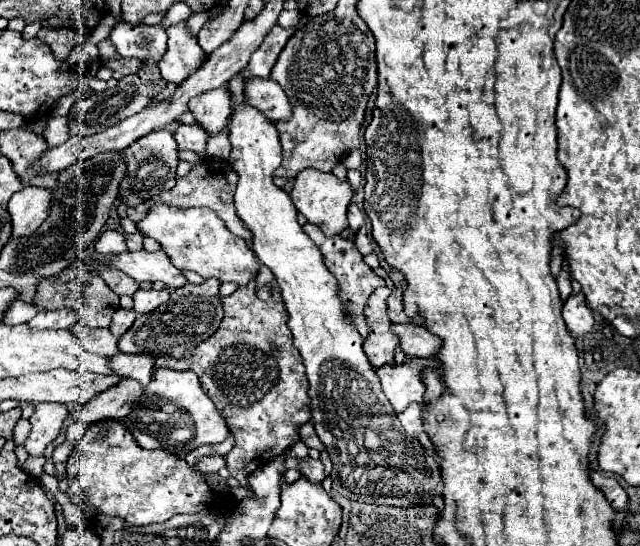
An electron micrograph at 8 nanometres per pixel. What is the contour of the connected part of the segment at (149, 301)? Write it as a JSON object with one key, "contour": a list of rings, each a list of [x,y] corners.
{"contour":[[[139,289],[137,295],[133,295],[133,303],[135,303],[133,305],[133,311],[137,315],[151,313],[159,305],[163,305],[167,299],[169,299],[169,291],[167,289],[161,289],[161,291],[155,291],[155,289]]]}

